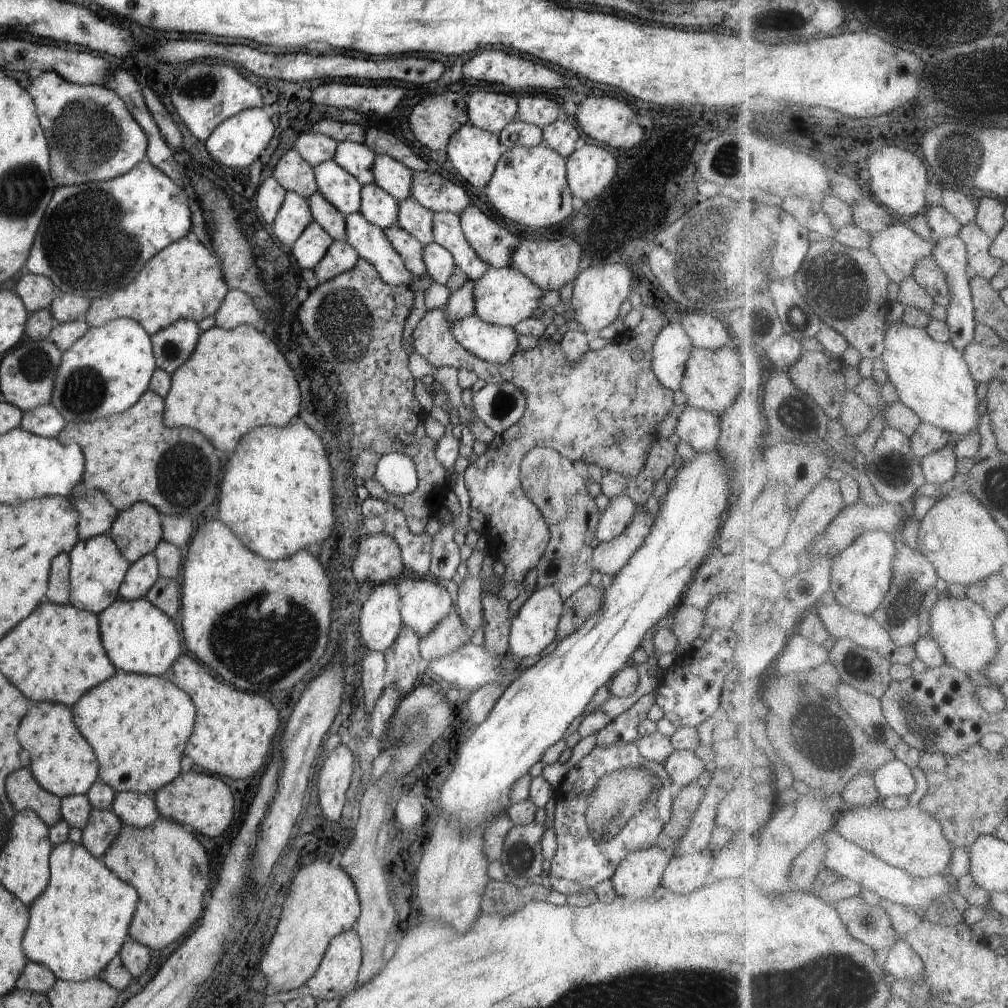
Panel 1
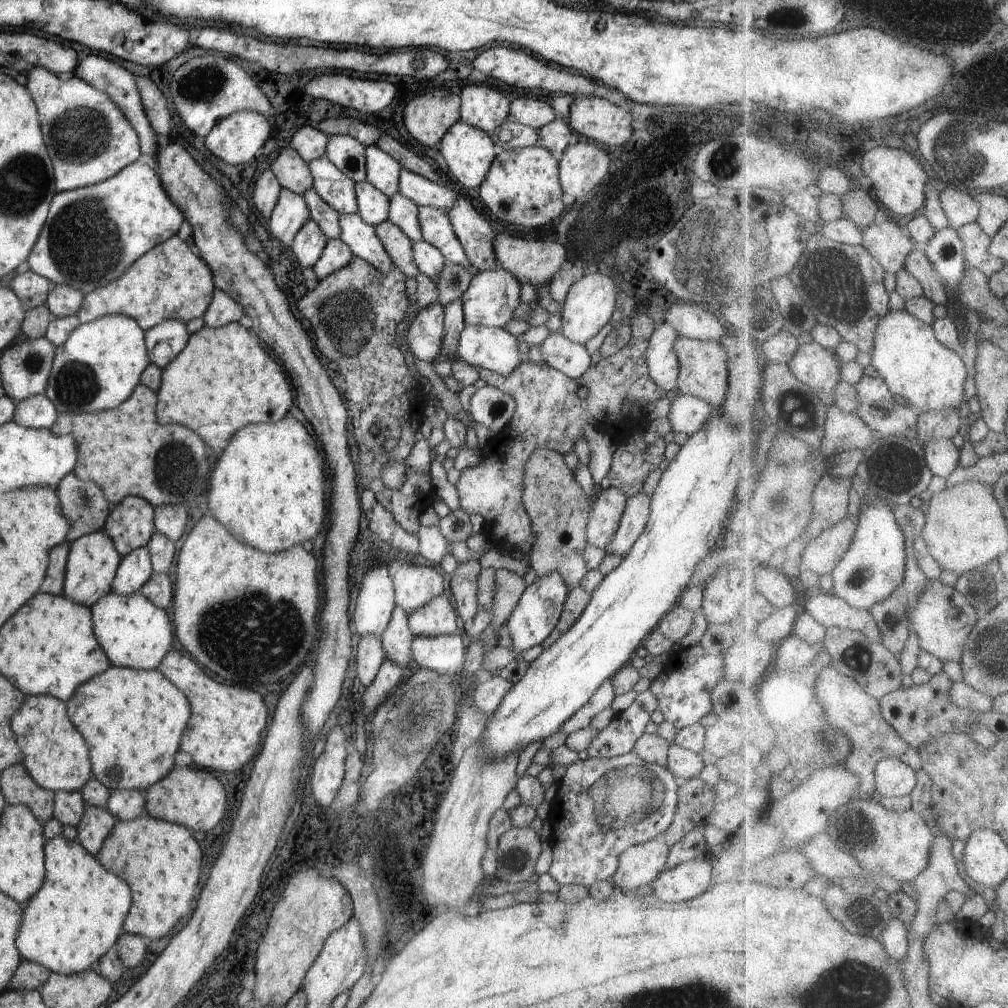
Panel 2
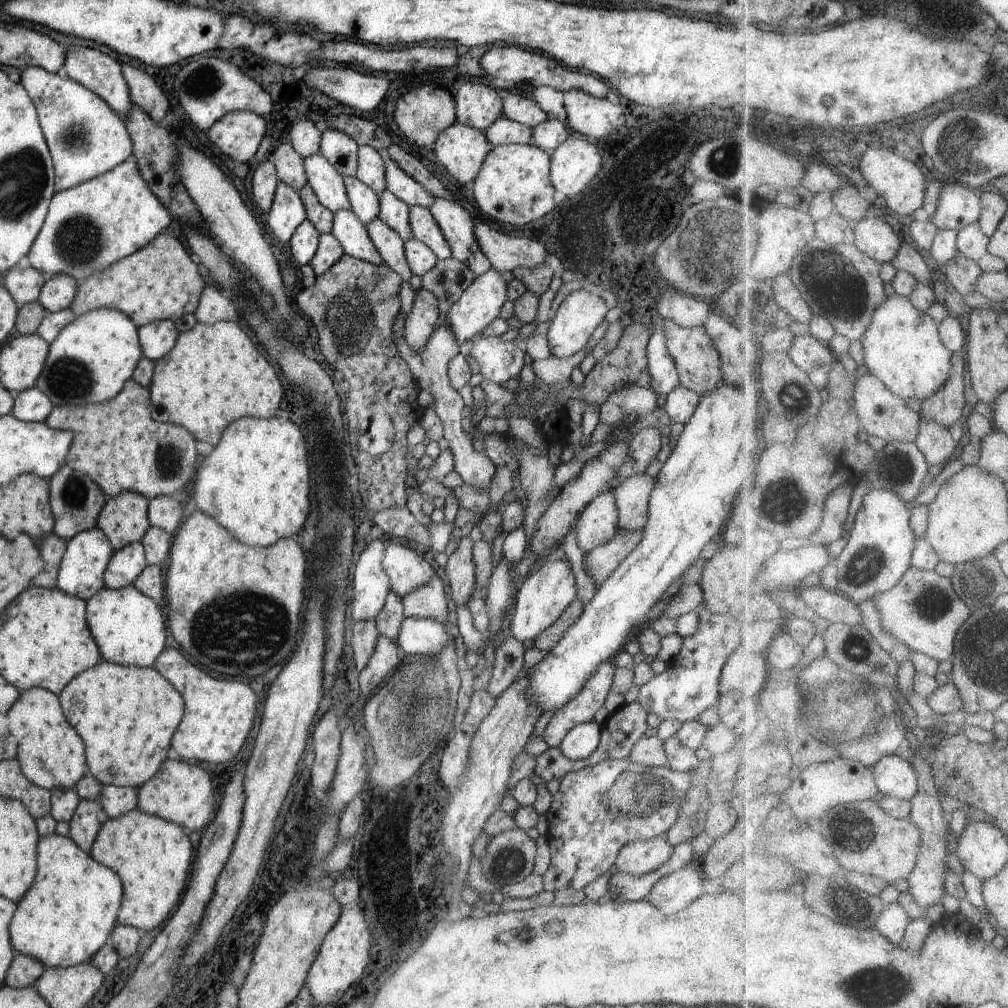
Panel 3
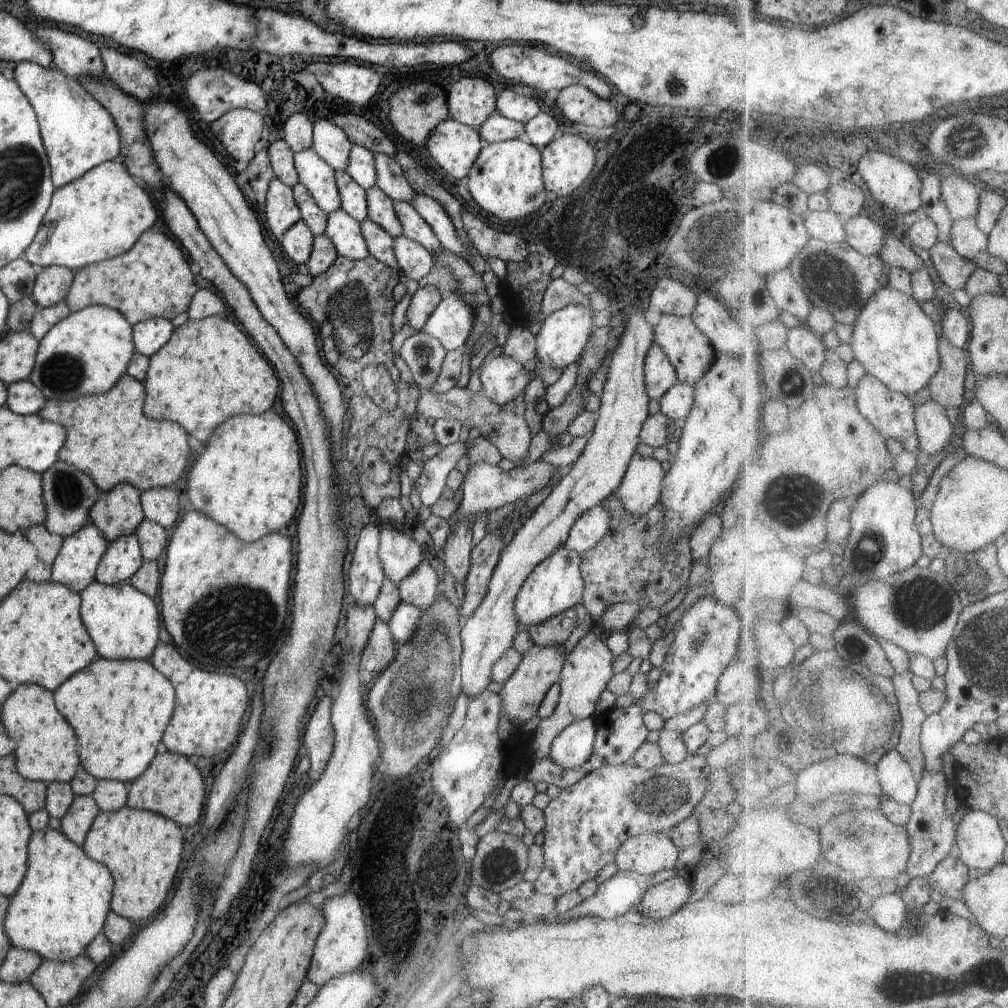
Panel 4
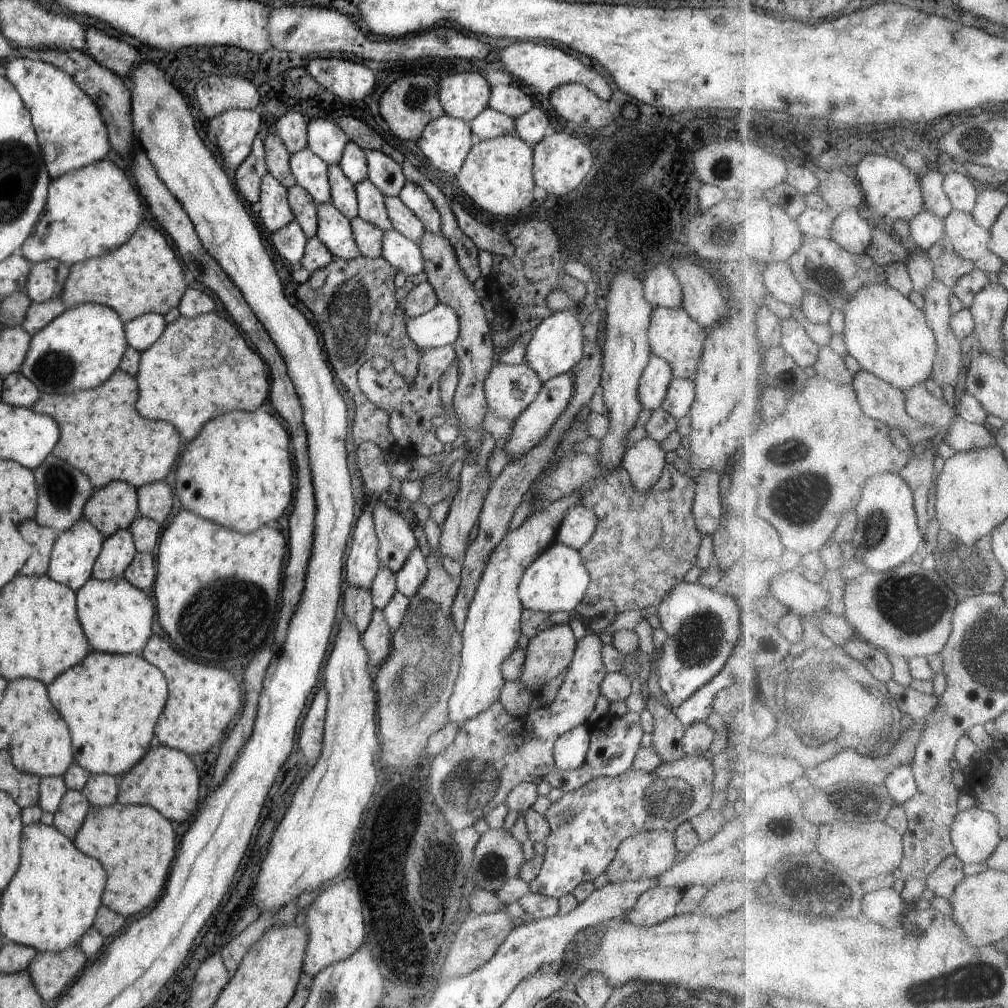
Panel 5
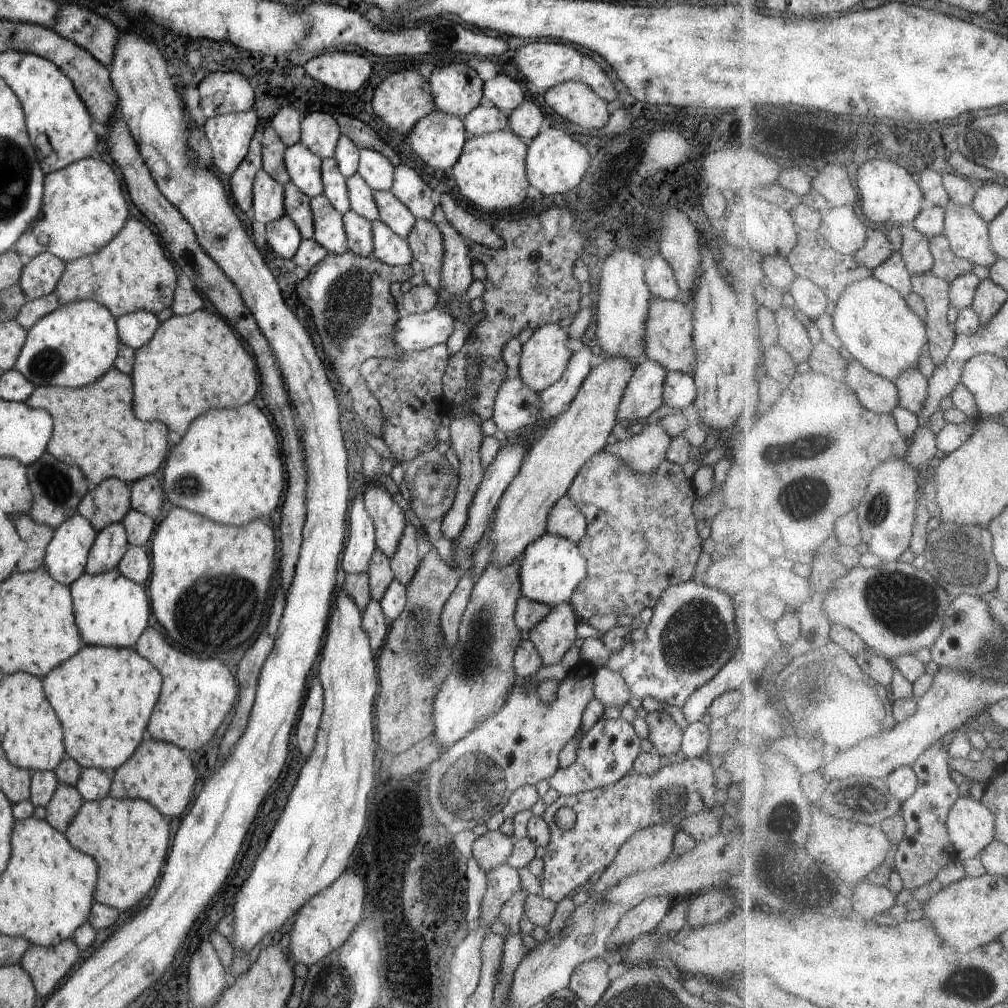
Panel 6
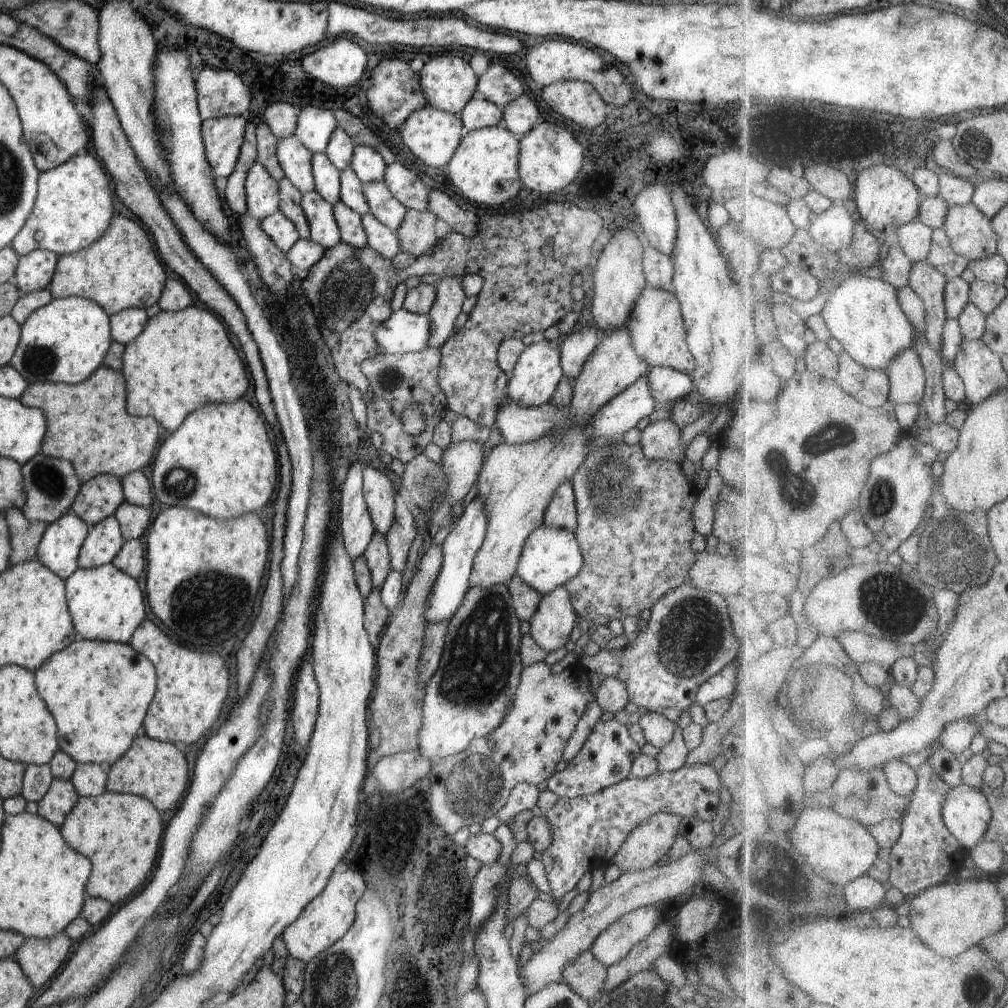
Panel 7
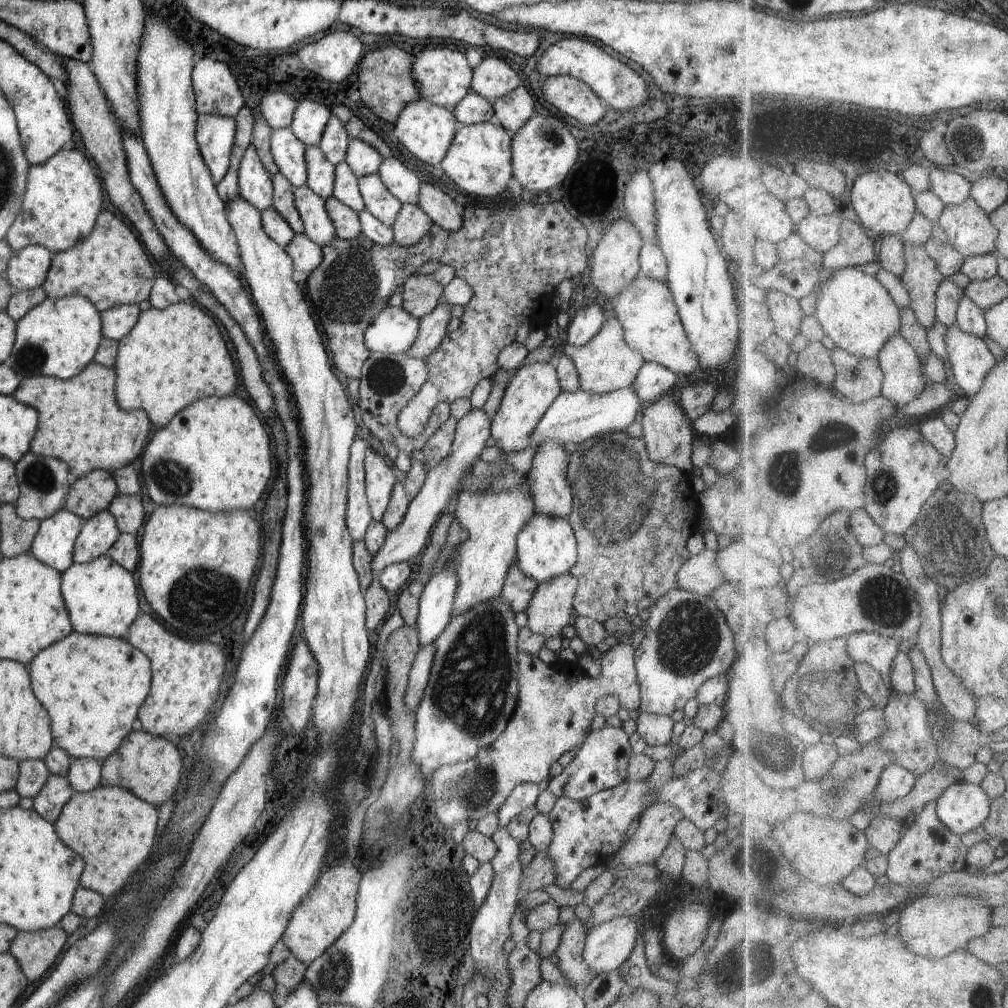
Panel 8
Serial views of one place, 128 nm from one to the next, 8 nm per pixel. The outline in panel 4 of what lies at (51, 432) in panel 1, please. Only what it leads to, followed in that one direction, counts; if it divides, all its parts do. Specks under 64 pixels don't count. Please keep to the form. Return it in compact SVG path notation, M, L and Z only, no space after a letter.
M28 379L7 385L7 393L5 406L19 415L36 415L47 399Z

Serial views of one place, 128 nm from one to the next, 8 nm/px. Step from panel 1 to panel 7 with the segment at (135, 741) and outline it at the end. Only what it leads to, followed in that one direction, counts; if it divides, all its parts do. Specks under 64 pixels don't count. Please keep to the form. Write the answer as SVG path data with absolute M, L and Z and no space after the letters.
M78 637L33 673L38 694L56 721L59 750L77 763L112 766L138 736L156 692L154 665L128 643Z

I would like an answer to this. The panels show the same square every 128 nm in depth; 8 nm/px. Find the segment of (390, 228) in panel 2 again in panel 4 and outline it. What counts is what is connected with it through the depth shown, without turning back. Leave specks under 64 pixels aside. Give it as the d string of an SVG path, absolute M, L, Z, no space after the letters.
M368 218L360 222L360 226L369 254L398 270L393 251L393 236Z

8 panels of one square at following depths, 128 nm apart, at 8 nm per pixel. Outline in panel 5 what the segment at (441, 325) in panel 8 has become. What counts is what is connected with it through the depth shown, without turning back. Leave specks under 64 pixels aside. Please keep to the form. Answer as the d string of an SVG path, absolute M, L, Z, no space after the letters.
M405 160L401 167L408 181L414 181L419 184L427 197L436 207L441 218L441 233L448 239L455 252L457 263L460 269L470 279L471 283L478 280L481 276L481 270L478 266L479 248L468 238L458 226L456 217L450 208L450 200L440 189L428 178L422 175L420 171L414 168L408 160Z

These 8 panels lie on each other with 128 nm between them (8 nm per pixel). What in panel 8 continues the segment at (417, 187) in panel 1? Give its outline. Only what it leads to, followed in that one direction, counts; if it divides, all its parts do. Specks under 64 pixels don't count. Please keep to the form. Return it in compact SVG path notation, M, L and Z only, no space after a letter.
M351 139L346 151L345 161L357 177L376 173L383 156L372 146L360 139Z

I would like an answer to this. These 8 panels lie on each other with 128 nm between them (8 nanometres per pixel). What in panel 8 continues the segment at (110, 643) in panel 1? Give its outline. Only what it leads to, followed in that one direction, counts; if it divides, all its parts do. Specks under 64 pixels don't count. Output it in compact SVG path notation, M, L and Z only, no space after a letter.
M107 554L89 563L73 562L62 571L61 593L73 630L83 635L124 638L130 624L141 613L134 576Z

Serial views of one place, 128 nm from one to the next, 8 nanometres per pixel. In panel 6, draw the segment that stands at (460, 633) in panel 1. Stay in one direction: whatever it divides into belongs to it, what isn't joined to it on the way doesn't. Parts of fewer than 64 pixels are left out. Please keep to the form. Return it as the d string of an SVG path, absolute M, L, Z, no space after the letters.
M407 521L404 532L399 540L396 552L389 558L393 575L405 586L413 577L415 570L418 568L418 550L416 543L416 527Z

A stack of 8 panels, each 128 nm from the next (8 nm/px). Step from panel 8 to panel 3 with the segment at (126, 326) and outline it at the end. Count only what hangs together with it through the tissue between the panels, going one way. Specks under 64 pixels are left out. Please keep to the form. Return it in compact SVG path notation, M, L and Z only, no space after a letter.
M159 320L138 327L143 356L156 362L174 346L179 330L173 320Z

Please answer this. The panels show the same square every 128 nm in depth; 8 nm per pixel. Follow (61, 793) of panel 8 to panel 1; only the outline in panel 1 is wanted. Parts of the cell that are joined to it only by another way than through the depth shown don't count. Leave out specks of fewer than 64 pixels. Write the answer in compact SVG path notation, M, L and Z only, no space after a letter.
M92 809L86 826L83 826L81 843L99 859L114 842L123 827L123 822L111 810Z

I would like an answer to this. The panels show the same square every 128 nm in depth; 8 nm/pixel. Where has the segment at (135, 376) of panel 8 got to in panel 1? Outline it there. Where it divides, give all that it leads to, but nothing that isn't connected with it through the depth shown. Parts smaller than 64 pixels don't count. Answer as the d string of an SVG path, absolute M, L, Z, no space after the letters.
M241 324L224 330L214 325L200 333L194 352L171 374L171 385L164 399L164 424L168 428L190 426L202 432L210 444L218 450L234 452L238 440L256 426L286 426L296 420L300 410L298 382L284 360L278 346L254 326Z

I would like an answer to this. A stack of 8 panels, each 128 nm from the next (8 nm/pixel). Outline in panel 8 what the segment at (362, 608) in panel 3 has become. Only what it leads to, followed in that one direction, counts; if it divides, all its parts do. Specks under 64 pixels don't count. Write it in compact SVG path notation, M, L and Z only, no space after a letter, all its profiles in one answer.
M355 435L347 464L349 489L347 490L345 521L354 541L365 537L367 528L373 521L365 493L365 452L367 447L368 443L359 435Z

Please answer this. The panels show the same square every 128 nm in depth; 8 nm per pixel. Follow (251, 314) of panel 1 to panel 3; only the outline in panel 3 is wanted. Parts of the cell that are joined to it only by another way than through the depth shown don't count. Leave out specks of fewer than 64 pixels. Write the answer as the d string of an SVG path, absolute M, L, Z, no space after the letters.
M212 286L202 289L198 306L194 312L197 322L207 325L218 321L240 322L240 308L228 293Z

